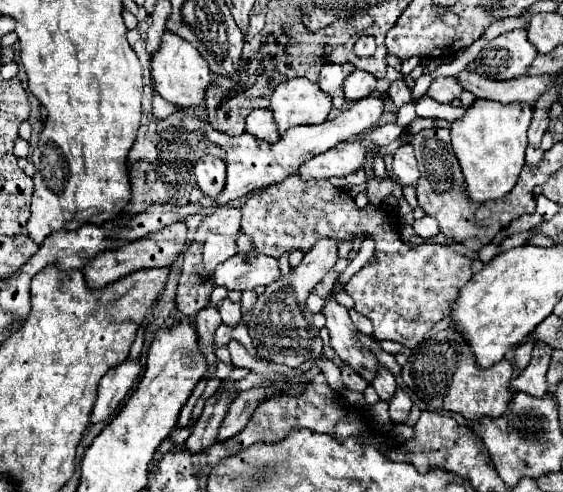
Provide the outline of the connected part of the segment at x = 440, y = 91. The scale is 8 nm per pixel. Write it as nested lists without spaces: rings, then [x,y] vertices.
[[[454,77],[434,79],[428,89],[428,97],[432,97],[438,103],[450,103],[450,101],[458,99],[460,93],[462,93],[462,87]]]

